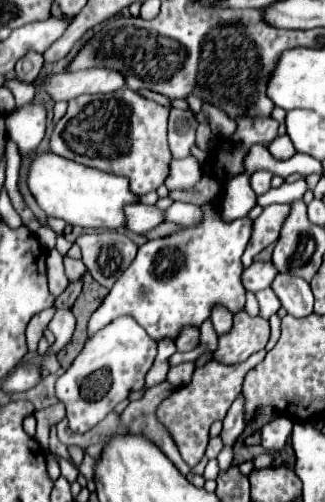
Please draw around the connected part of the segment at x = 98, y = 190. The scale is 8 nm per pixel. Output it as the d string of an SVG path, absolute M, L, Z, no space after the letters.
M51 151L37 153L29 163L27 187L33 193L37 205L53 217L63 219L69 225L79 227L111 227L119 229L125 223L123 205L137 203L139 197L131 193L127 177L105 173L93 167L79 165Z

